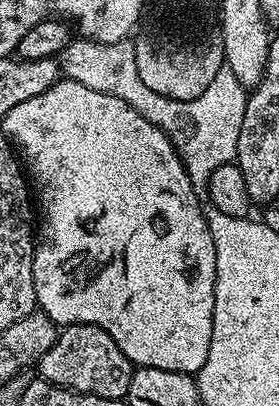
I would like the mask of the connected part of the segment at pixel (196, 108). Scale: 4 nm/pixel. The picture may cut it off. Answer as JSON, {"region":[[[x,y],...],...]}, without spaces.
{"region":[[[74,38],[60,53],[60,72],[65,79],[88,86],[88,90],[100,90],[100,94],[112,94],[128,102],[132,110],[148,118],[152,126],[156,126],[173,142],[195,188],[205,189],[206,183],[216,170],[220,170],[220,166],[235,163],[248,89],[236,78],[236,74],[232,74],[230,68],[223,66],[220,74],[212,78],[212,86],[208,86],[200,98],[173,100],[144,86],[140,70],[136,70],[134,44],[129,39],[115,44],[101,44],[95,40]]]}

